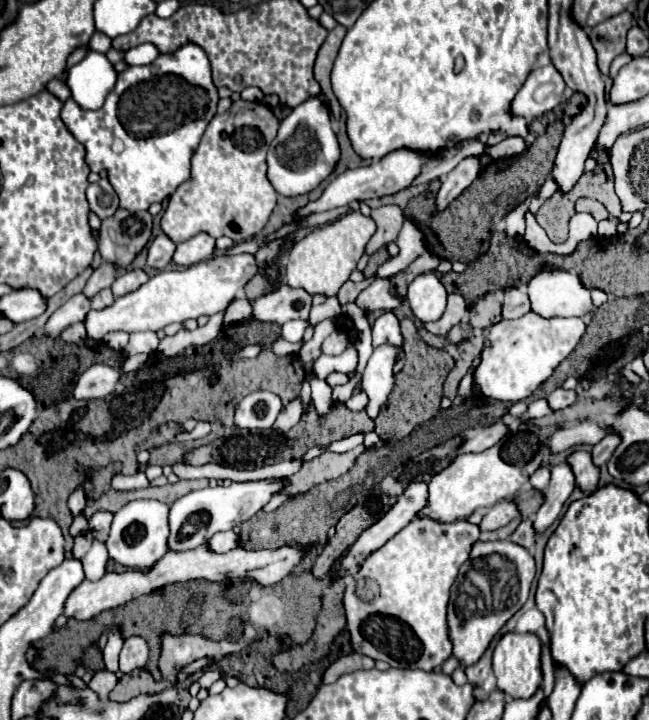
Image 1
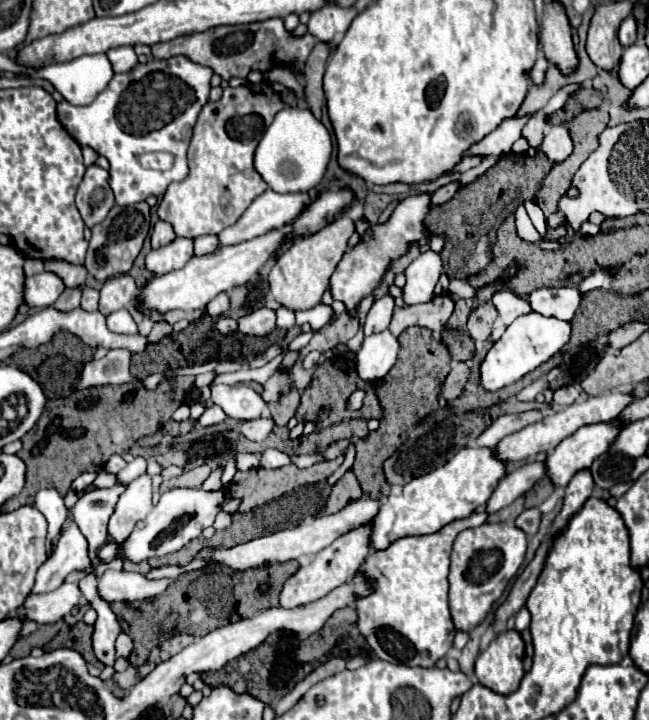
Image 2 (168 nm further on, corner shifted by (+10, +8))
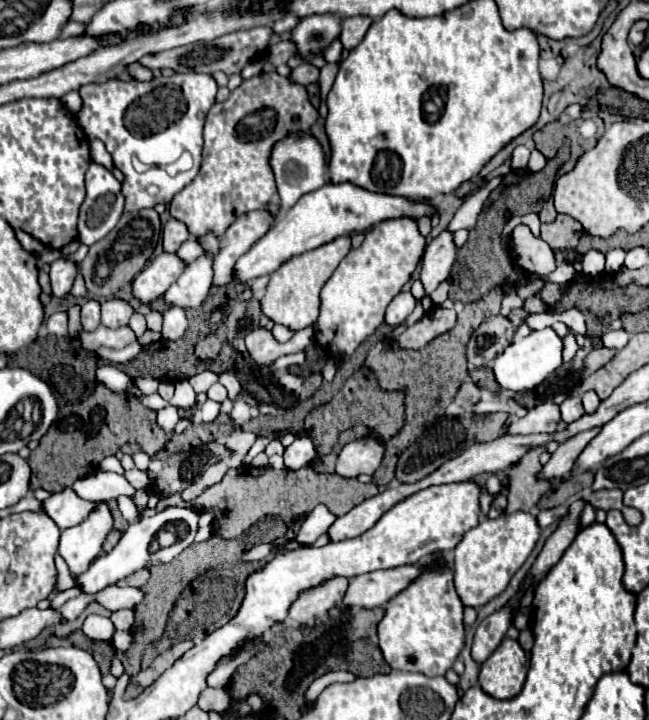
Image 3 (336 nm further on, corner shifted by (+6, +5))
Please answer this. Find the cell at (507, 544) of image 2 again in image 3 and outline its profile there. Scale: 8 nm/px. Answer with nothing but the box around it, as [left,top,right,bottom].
[454,512,540,610]

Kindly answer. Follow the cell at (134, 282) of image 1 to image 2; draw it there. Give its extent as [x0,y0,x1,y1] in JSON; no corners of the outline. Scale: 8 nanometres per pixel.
[100,275,136,317]

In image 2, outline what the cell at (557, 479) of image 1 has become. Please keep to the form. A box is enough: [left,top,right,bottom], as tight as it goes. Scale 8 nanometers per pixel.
[546,417,626,487]

